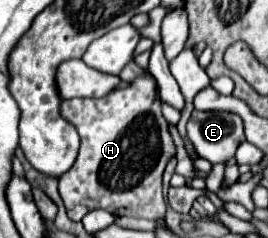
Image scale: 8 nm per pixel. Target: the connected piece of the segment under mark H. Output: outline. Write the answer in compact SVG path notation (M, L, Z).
M140 76L126 88L114 90L98 100L64 100L62 114L74 122L80 138L84 138L74 166L58 182L67 215L72 220L82 220L90 210L102 208L114 216L162 218L166 212L162 172L174 154L174 142L168 132L168 122L160 112L154 76Z

